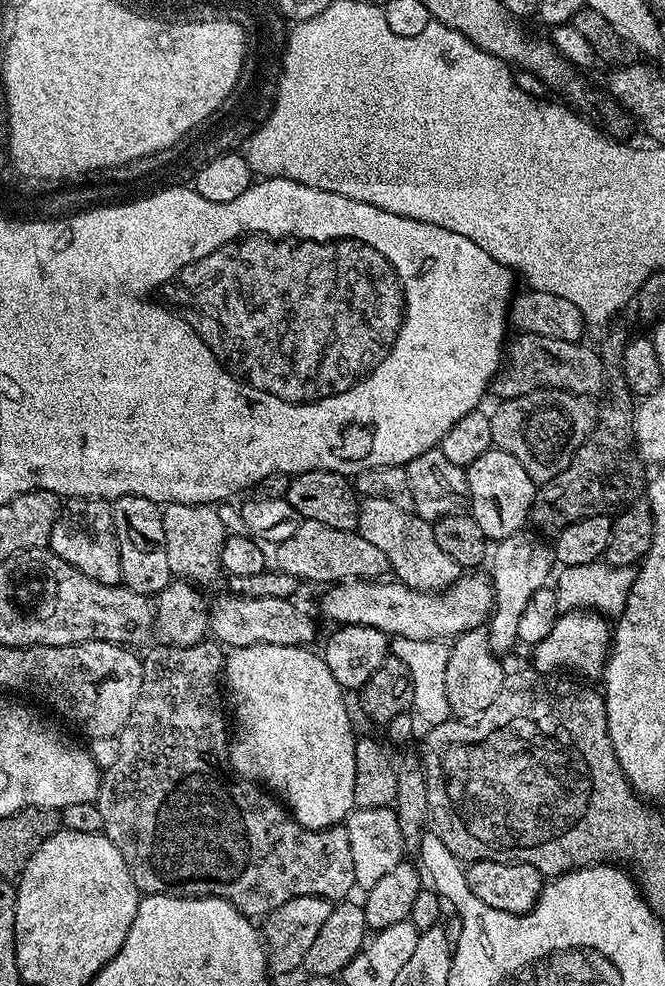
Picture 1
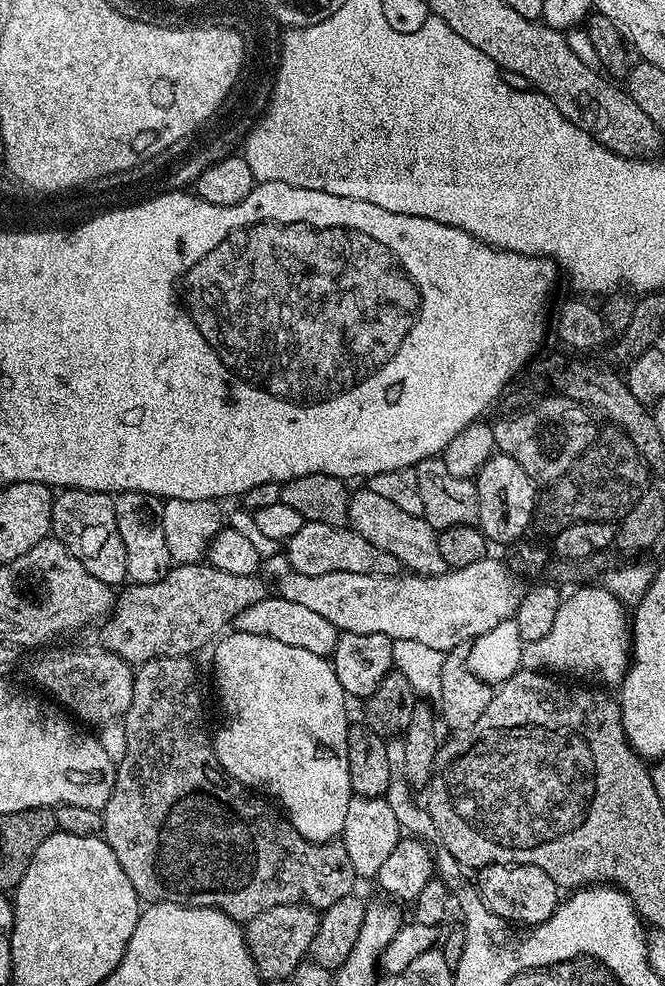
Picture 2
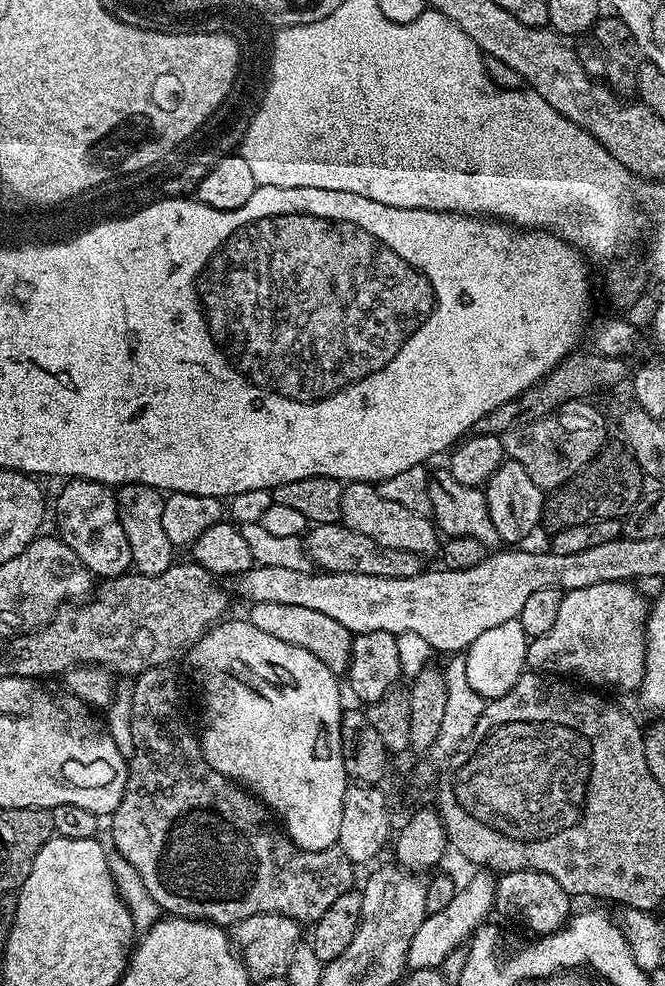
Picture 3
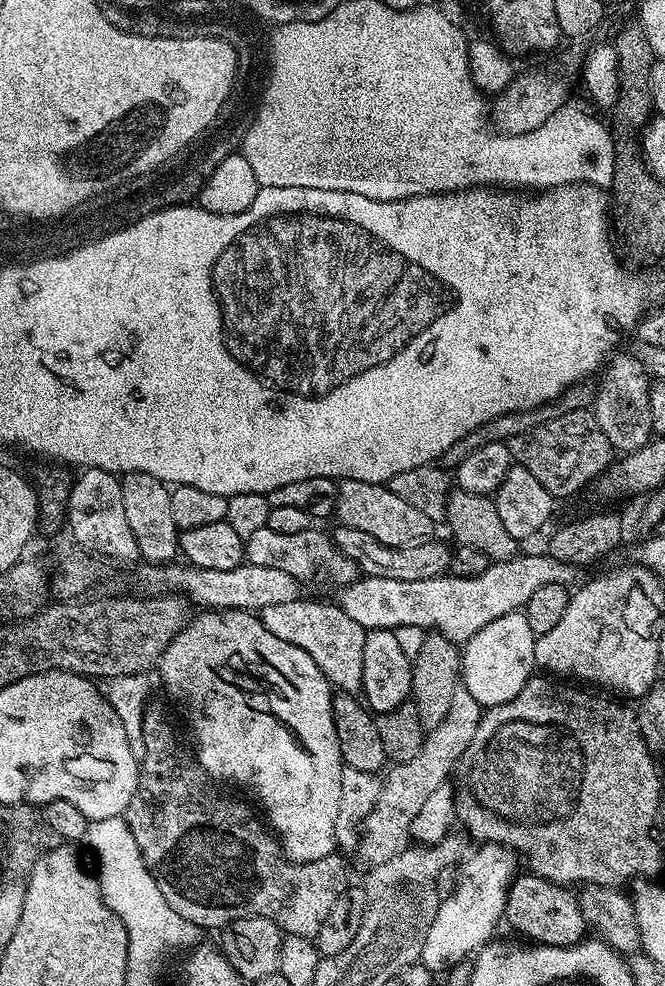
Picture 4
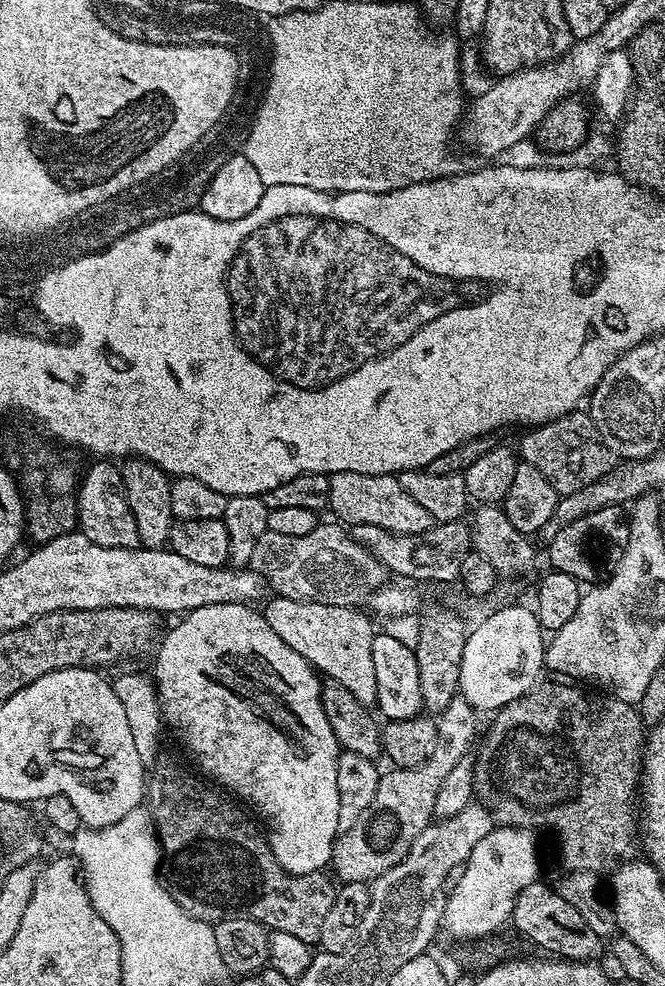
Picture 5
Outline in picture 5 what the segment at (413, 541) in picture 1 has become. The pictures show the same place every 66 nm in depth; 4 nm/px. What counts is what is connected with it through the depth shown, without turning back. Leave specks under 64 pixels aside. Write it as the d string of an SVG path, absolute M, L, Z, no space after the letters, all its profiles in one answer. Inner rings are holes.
M334 472L328 476L330 482L330 498L328 508L335 519L345 526L365 524L380 526L387 532L397 532L400 536L417 536L430 530L434 523L430 514L426 514L423 506L418 506L406 490L402 490L396 476L382 474L354 474L353 472Z

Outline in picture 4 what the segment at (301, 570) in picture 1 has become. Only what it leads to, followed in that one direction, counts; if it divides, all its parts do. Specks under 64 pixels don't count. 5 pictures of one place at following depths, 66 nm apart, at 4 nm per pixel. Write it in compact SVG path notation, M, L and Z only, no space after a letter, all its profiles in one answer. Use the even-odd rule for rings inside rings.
M343 526L337 529L336 536L334 535L336 549L346 554L346 558L353 560L364 576L394 578L398 582L422 582L422 578L442 576L451 569L453 549L447 548L442 541L436 540L437 538L422 540L419 544L408 544L405 548L395 548L378 542L378 538L373 538L362 530Z

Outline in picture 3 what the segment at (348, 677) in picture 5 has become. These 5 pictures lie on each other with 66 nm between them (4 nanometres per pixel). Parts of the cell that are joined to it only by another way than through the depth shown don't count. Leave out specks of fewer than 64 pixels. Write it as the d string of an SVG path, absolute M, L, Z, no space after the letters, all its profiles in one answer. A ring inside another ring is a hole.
M278 602L252 604L249 609L246 618L258 626L258 630L274 634L274 638L282 638L282 642L302 646L302 650L310 650L310 654L314 654L314 658L318 658L318 662L326 665L331 672L347 673L354 634L346 630L342 622L334 622L334 618L329 618L319 610L309 610L306 606L282 606Z

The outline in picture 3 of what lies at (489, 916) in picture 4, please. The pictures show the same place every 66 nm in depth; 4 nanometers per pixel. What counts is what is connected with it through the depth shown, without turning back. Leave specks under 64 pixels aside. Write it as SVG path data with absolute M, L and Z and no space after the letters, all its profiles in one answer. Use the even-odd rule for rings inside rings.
M486 874L474 875L466 884L459 887L450 904L434 914L429 914L422 926L414 932L408 951L407 967L418 968L441 967L445 956L465 943L481 924L489 919L489 912L495 907L495 881Z

